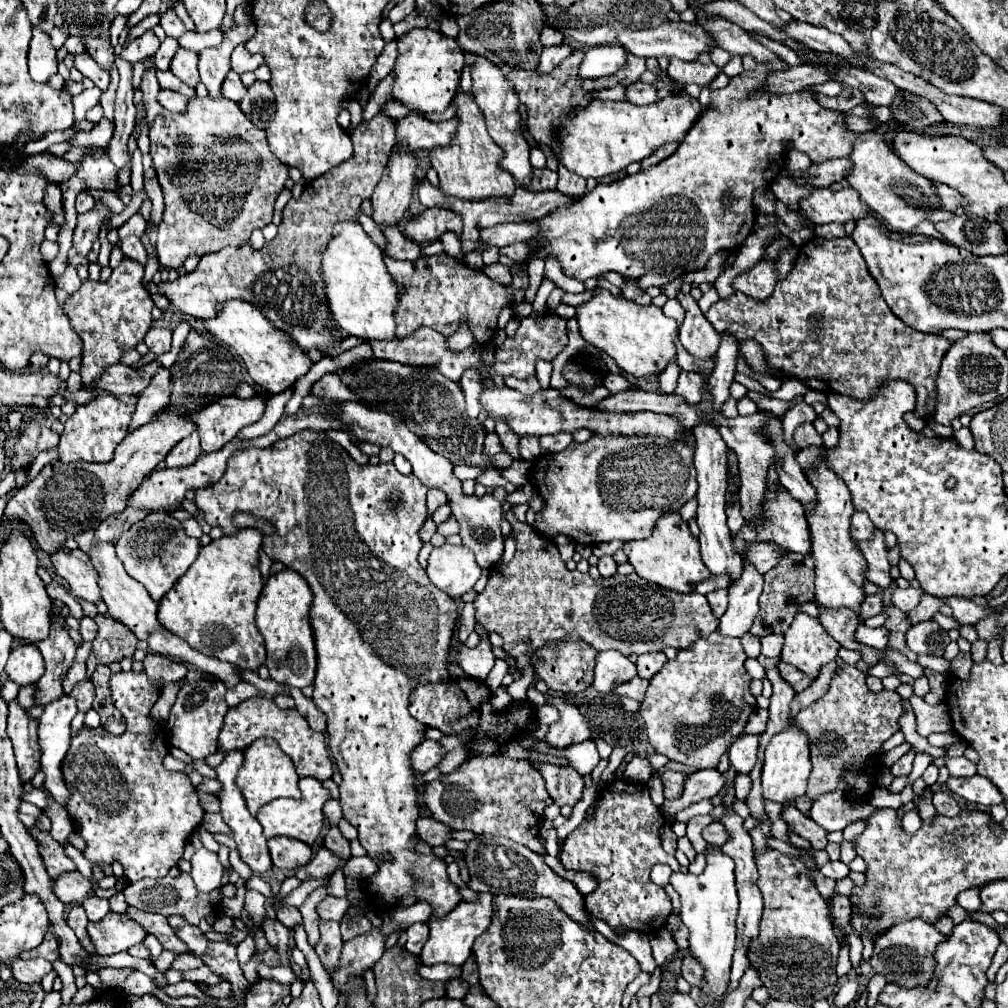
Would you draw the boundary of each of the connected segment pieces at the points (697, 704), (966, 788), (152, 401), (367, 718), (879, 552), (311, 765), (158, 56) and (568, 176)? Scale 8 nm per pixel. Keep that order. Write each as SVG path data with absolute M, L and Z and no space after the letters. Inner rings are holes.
M712 632L708 638L702 638L694 646L690 646L690 650L678 652L676 660L666 662L664 668L650 678L640 716L644 718L648 740L658 754L664 754L670 760L696 770L718 766L722 754L732 746L736 738L744 734L748 716L756 710L756 698L748 688L750 676L744 670L744 660L746 654L738 638L720 638L718 632Z
M974 774L970 778L950 776L946 786L948 786L950 792L962 796L968 802L976 802L980 806L994 806L994 804L1004 802L1000 790L996 790L996 786L988 778L984 778L980 774Z
M162 368L160 374L152 378L152 386L148 386L148 390L144 390L144 394L140 396L128 432L134 432L142 424L150 422L152 416L158 414L168 404L168 386L170 386L170 374L166 368Z
M300 430L288 438L280 438L278 442L274 442L268 448L246 448L246 450L238 450L230 460L228 460L228 470L226 474L208 488L200 488L196 490L196 506L200 510L204 510L206 522L210 526L220 526L224 528L224 535L234 534L240 530L232 524L232 516L234 512L250 512L254 516L266 518L276 526L276 534L264 534L264 544L262 550L278 562L284 562L286 568L296 570L300 576L304 576L304 580L308 582L308 586L314 592L314 600L312 600L312 608L310 608L310 616L312 616L312 626L314 626L314 638L316 638L316 650L318 650L318 670L316 670L316 680L314 680L314 694L312 700L314 704L328 716L328 748L336 760L338 772L342 774L342 784L340 784L340 806L344 810L344 818L358 830L358 840L364 846L364 850L368 852L368 856L378 864L378 870L368 876L364 882L366 886L364 892L366 896L370 896L374 900L374 904L382 910L394 908L398 900L412 896L418 902L428 902L432 906L432 916L442 918L444 914L448 914L450 910L454 910L460 902L460 888L456 884L450 882L448 878L448 864L432 854L432 846L428 846L428 854L420 854L418 852L418 844L420 840L416 838L416 822L422 816L420 814L420 806L418 806L418 792L416 792L416 772L412 768L412 752L414 748L426 740L426 730L428 726L424 726L422 722L418 722L410 712L408 712L408 702L410 702L410 694L412 690L416 690L420 684L440 684L440 682L450 682L450 674L448 674L448 666L450 666L450 644L452 644L452 634L456 628L456 604L452 598L448 598L448 594L444 594L442 590L438 590L436 586L432 586L432 582L426 576L426 570L420 566L418 562L418 552L422 548L422 540L420 540L420 528L422 524L428 520L428 506L426 506L426 492L428 488L414 476L404 476L400 474L392 462L388 464L366 464L366 466L358 466L350 454L336 442L324 438L322 432L314 432L314 430ZM382 854L388 854L392 860L380 860Z
M876 530L874 540L858 542L866 562L868 562L868 580L878 584L880 590L888 590L892 586L890 576L890 562L888 562L888 548L884 544L884 532Z
M248 698L228 710L224 718L224 728L218 736L218 750L222 750L224 754L232 750L246 750L246 746L250 746L256 738L262 738L262 736L270 736L282 746L282 750L292 758L300 778L312 776L316 780L326 780L334 774L332 758L328 754L324 734L316 734L308 726L308 722L298 714L296 708L282 710L268 698Z
M166 38L166 40L160 44L158 52L154 54L154 64L156 64L156 68L158 68L158 70L168 70L168 68L170 68L170 62L172 62L172 58L174 58L174 54L176 54L178 48L180 48L180 44L178 44L176 38Z
M558 166L558 190L568 196L584 196L586 194L586 178L570 172L564 166Z

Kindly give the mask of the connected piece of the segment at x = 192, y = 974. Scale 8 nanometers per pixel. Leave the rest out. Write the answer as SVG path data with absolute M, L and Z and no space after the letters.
M202 966L198 970L190 970L190 972L184 972L184 980L192 980L192 982L204 982L208 984L208 988L214 988L220 978L216 974L212 974L212 970L208 966Z

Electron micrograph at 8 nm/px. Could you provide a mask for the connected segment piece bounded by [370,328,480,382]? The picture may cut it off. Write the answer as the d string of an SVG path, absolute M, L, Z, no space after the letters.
M418 328L408 338L402 338L402 340L394 338L392 342L370 342L370 346L372 346L376 358L388 358L388 360L394 360L394 362L400 362L400 364L410 364L410 366L428 366L430 364L430 366L436 366L440 372L444 372L446 378L450 378L454 382L458 382L460 374L468 366L480 370L480 352L478 352L478 348L470 346L460 354L450 352L448 344L446 344L446 338L440 336L432 328Z

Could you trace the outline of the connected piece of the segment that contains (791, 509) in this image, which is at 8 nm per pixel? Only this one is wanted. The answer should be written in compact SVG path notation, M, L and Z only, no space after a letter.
M768 486L766 492L766 504L764 504L764 516L766 516L766 524L764 528L760 528L758 532L754 532L748 524L742 528L742 532L734 538L734 546L738 550L738 554L744 552L744 544L746 542L776 542L778 546L796 552L796 554L810 554L812 550L812 536L810 536L810 528L808 528L808 520L804 514L804 508L800 506L800 502L792 502L792 498L788 498L788 492L774 492L772 486Z

